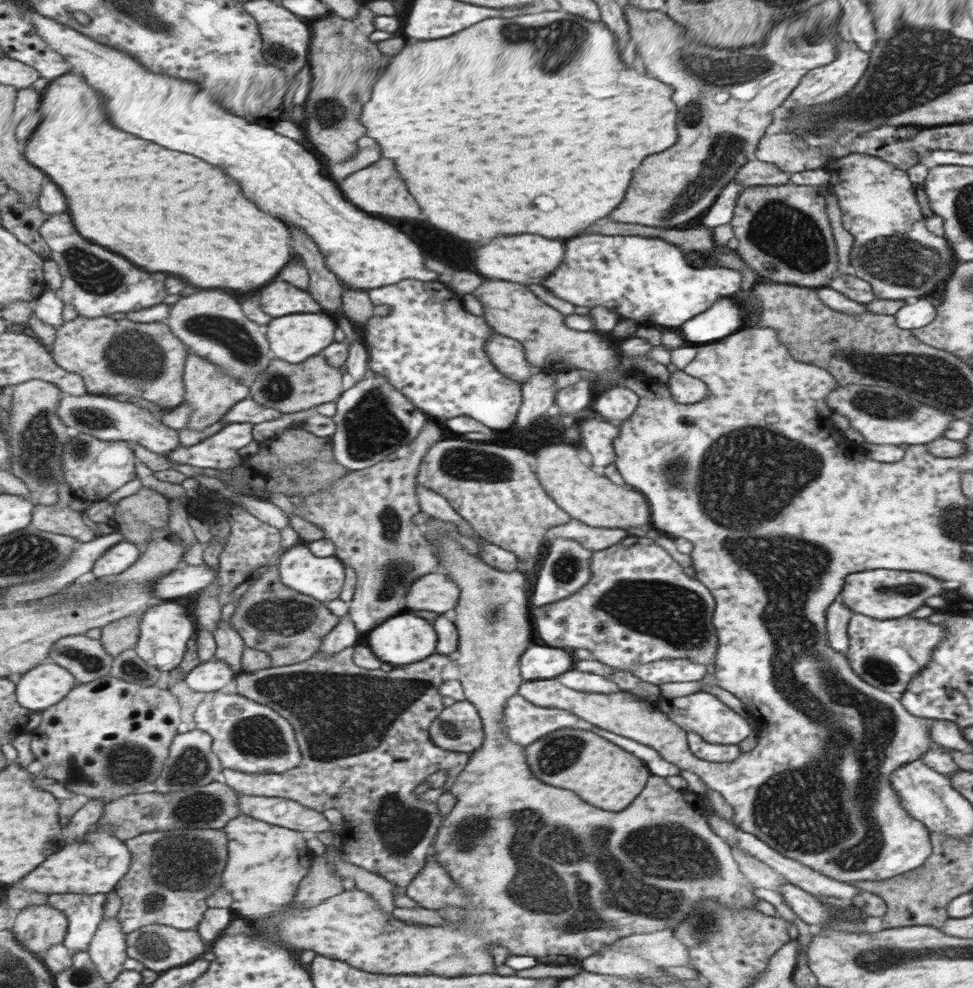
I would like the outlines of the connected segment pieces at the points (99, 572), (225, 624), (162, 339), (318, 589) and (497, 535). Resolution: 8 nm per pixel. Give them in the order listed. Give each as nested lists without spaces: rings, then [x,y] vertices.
[[[124,540],[118,546],[110,548],[102,555],[102,558],[97,560],[93,572],[98,579],[122,574],[139,562],[143,553],[144,549],[142,547]]]
[[[232,618],[227,621],[221,620],[214,633],[219,644],[216,659],[229,662],[236,672],[242,674],[244,672],[243,658],[248,646],[242,633],[235,629]]]
[[[80,315],[58,330],[51,349],[66,370],[85,378],[92,394],[142,396],[169,410],[185,405],[185,372],[191,350],[166,321],[138,323],[128,318],[116,320]]]
[[[296,546],[288,550],[281,560],[281,575],[283,581],[302,594],[318,598],[322,602],[338,601],[345,589],[347,581],[347,564],[337,556],[320,558],[309,547]]]
[[[464,438],[442,439],[427,449],[417,474],[417,482],[441,494],[482,539],[514,553],[517,560],[528,560],[538,554],[544,534],[548,534],[549,530],[556,526],[566,524],[572,518],[561,507],[558,508],[548,496],[549,493],[540,486],[537,474],[532,472],[532,466],[526,462],[524,456],[526,452],[522,454],[522,448],[510,448],[495,442],[470,442]]]

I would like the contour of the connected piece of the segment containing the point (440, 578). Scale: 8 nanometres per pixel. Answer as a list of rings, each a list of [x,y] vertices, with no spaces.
[[[438,571],[414,581],[408,588],[405,601],[408,609],[428,610],[442,615],[455,608],[460,596],[457,583]]]

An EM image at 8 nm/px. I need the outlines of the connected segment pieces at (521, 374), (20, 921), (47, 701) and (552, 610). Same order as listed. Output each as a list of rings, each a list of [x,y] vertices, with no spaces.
[[[492,332],[490,340],[485,342],[486,354],[492,359],[494,366],[510,379],[524,384],[533,374],[543,372],[534,368],[526,360],[522,343]]]
[[[48,902],[31,905],[15,914],[12,929],[26,948],[44,956],[44,952],[54,945],[65,942],[70,925],[70,917],[66,911]]]
[[[58,663],[37,666],[22,676],[17,693],[22,706],[43,712],[61,703],[80,684],[76,675]]]
[[[630,535],[609,549],[593,551],[592,578],[590,578],[588,584],[584,585],[577,593],[571,594],[561,601],[556,601],[549,605],[534,607],[533,615],[536,639],[542,640],[545,645],[550,647],[563,648],[568,651],[572,651],[576,648],[590,650],[594,658],[596,658],[596,662],[607,664],[613,669],[616,668],[621,671],[629,670],[629,668],[637,668],[637,666],[642,664],[649,664],[650,662],[656,662],[666,658],[687,658],[692,662],[704,664],[708,667],[709,671],[712,671],[714,670],[714,664],[719,652],[719,636],[717,634],[717,628],[713,625],[713,613],[715,612],[716,604],[714,604],[714,598],[712,598],[712,596],[712,592],[704,587],[702,582],[686,575],[684,568],[674,557],[662,548],[662,546],[658,546],[654,540],[647,537],[639,538],[639,536]]]

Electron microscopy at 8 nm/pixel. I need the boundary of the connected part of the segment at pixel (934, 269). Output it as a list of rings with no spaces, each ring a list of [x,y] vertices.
[[[854,152],[828,161],[825,169],[829,172],[828,188],[839,200],[843,227],[854,236],[850,259],[856,269],[855,276],[873,287],[876,299],[912,301],[912,296],[926,294],[938,282],[942,282],[942,278],[954,272],[956,262],[952,247],[946,242],[947,238],[926,232],[924,228],[926,218],[918,206],[916,188],[908,180],[906,170],[900,170],[881,158]]]

